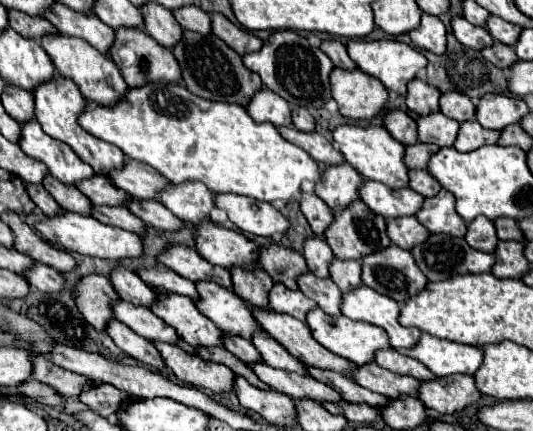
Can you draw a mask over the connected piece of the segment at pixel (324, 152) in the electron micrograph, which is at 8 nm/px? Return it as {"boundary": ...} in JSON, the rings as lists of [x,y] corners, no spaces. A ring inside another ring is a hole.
{"boundary":[[[278,127],[278,131],[280,131],[280,135],[282,135],[286,141],[302,147],[316,163],[334,165],[334,163],[342,163],[342,161],[344,161],[342,153],[338,153],[338,151],[332,147],[332,143],[326,141],[326,139],[324,139],[322,135],[318,135],[318,133],[304,133],[304,131],[298,131],[298,129],[294,129],[294,127]]]}

